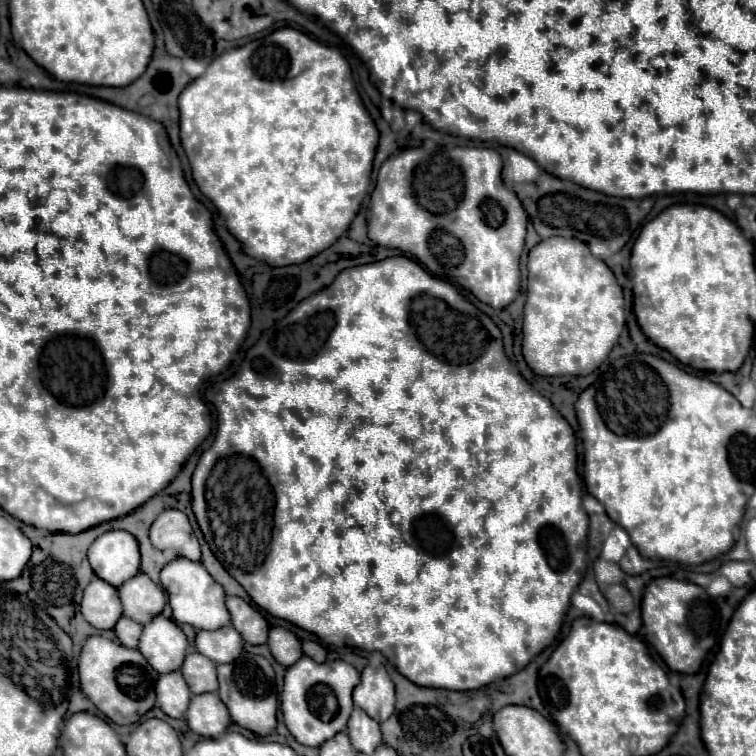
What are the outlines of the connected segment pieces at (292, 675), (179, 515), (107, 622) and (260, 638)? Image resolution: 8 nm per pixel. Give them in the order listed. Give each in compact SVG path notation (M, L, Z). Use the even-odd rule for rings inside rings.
M302 656L296 664L292 664L292 668L286 670L286 678L284 678L284 690L282 690L282 716L284 716L284 724L286 728L290 730L290 734L304 746L320 746L322 742L330 740L334 734L342 732L346 728L346 722L350 718L350 712L352 712L352 690L354 686L360 682L360 674L358 670L344 662L344 660L332 660L332 662L314 662L310 656ZM314 684L326 684L334 690L336 698L338 698L338 714L330 720L330 722L324 722L320 720L316 714L310 712L308 708L308 700L306 700L306 694L308 690L314 686Z
M164 510L150 528L150 540L158 550L174 550L188 560L200 560L200 542L194 536L188 516L180 510Z
M94 578L84 590L84 598L80 604L82 616L100 630L110 630L122 616L122 604L118 598L118 590L102 578Z
M228 596L226 606L232 616L232 626L244 636L248 644L266 644L270 626L260 610L256 610L238 596Z

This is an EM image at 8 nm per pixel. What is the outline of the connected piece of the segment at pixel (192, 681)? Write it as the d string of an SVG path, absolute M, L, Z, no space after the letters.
M190 652L186 656L180 672L184 674L184 680L190 686L192 694L204 694L204 692L218 690L216 664L212 664L212 660L208 660L206 656L198 652Z

